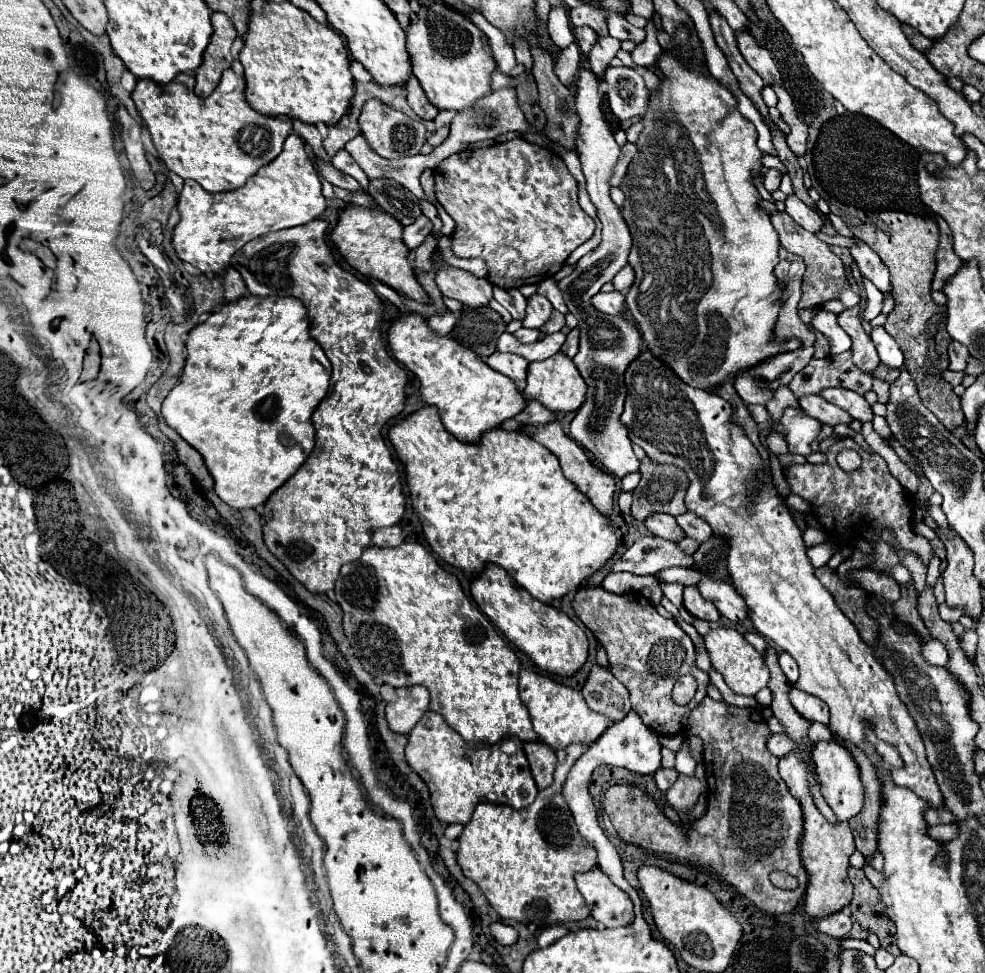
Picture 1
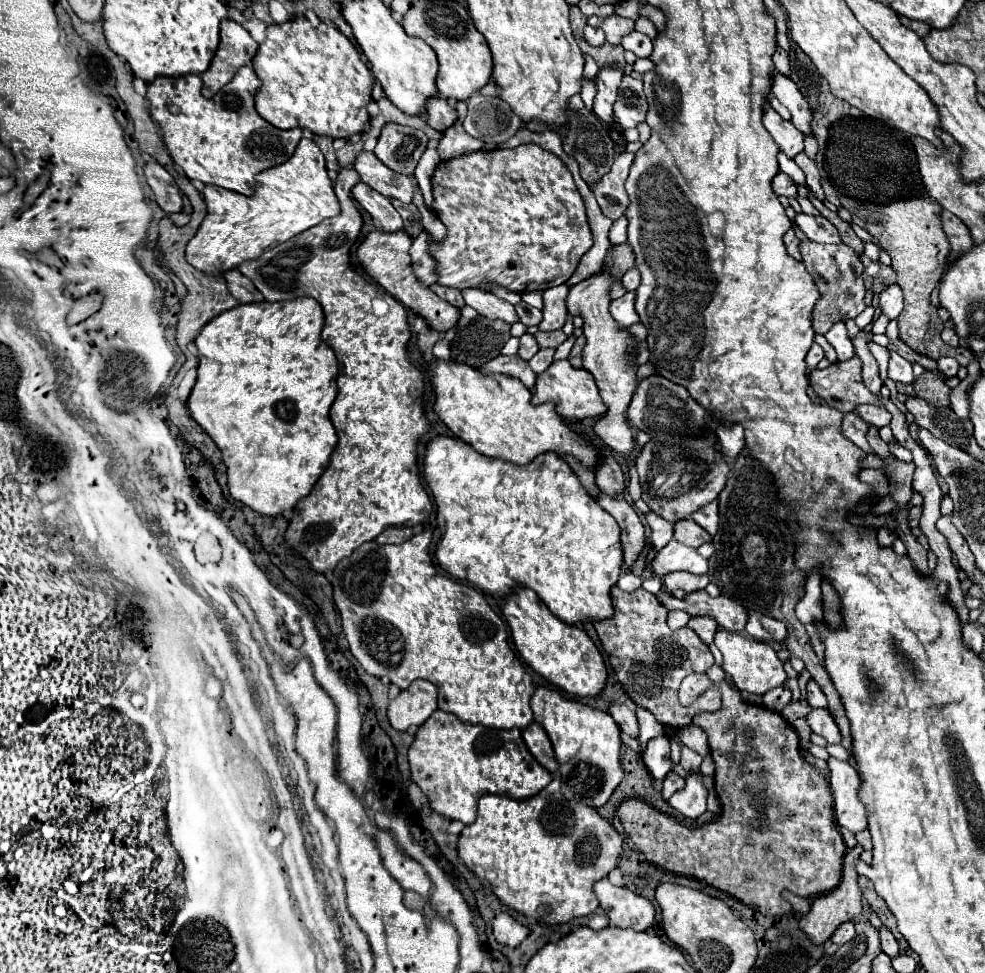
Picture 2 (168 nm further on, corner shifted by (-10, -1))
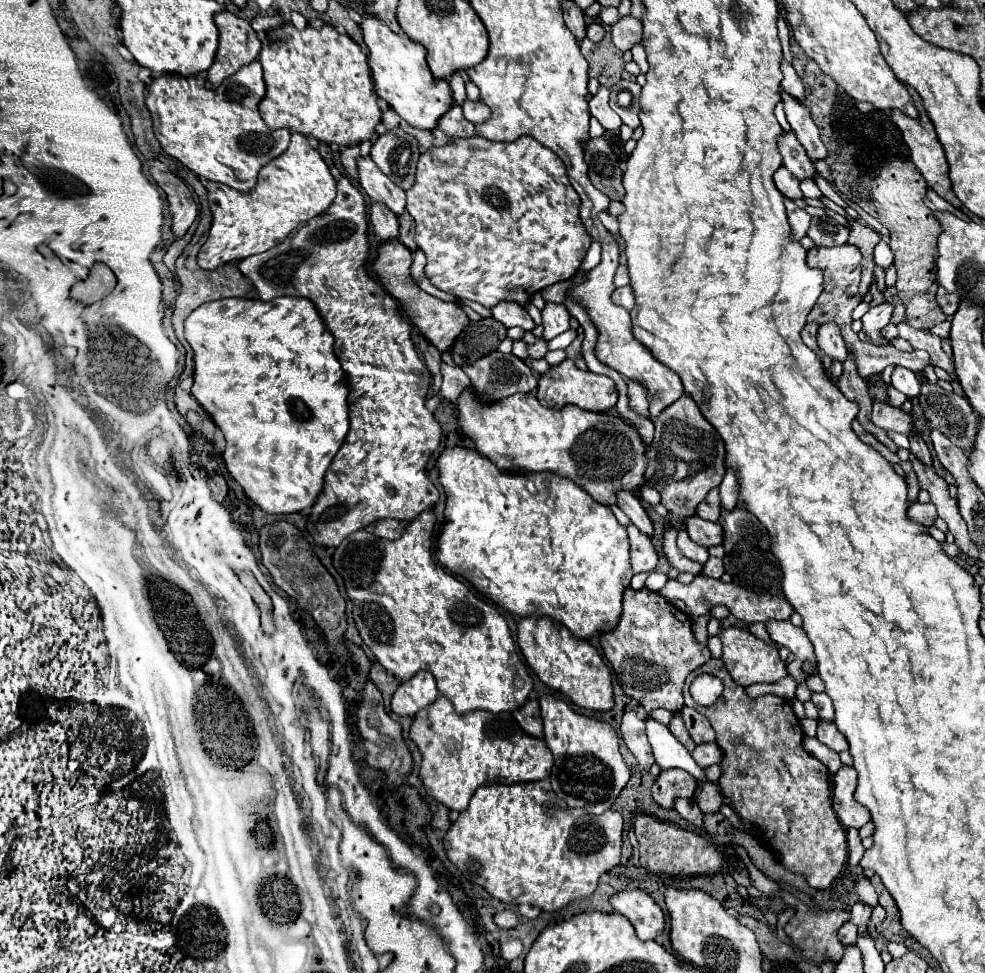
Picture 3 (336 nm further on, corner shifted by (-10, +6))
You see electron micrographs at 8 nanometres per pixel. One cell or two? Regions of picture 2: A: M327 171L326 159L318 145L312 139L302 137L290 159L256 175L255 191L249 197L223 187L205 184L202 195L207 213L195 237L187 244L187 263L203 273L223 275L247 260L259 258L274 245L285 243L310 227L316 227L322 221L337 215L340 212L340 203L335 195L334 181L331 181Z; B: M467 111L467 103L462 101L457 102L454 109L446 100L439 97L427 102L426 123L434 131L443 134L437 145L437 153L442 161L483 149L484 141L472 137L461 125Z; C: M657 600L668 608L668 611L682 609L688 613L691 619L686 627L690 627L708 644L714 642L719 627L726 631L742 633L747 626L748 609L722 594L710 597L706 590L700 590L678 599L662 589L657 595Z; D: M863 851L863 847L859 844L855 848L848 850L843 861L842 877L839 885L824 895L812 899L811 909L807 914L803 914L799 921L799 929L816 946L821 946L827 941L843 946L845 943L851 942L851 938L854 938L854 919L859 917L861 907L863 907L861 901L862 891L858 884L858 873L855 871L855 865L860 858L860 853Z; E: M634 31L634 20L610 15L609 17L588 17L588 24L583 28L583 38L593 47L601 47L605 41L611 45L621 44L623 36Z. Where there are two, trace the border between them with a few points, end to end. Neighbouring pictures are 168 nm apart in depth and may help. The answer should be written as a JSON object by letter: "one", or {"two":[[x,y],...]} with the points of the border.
{"A":"one","B":{"two":[[455,108],[457,120],[442,133]]},"C":{"two":[[691,617],[709,615],[719,626]]},"D":{"two":[[853,921],[849,920],[843,923],[829,940]]},"E":{"two":[[587,24],[598,26],[606,40]]}}

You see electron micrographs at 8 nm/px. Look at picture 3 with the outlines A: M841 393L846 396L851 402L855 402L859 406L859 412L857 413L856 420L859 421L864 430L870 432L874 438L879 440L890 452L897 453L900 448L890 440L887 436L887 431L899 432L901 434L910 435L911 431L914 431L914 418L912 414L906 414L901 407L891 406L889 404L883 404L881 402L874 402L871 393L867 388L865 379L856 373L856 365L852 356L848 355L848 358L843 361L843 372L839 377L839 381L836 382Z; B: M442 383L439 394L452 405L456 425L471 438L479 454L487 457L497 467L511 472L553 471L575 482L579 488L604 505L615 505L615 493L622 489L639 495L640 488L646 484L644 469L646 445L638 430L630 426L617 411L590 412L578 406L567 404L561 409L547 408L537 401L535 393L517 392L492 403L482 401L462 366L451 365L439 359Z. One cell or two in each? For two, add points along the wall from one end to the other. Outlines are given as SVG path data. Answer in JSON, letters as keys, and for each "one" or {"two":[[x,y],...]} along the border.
{"A":{"two":[[874,402],[871,405],[870,420],[876,426],[886,431]]},"B":{"two":[[470,385],[467,385],[458,394],[454,405]]}}

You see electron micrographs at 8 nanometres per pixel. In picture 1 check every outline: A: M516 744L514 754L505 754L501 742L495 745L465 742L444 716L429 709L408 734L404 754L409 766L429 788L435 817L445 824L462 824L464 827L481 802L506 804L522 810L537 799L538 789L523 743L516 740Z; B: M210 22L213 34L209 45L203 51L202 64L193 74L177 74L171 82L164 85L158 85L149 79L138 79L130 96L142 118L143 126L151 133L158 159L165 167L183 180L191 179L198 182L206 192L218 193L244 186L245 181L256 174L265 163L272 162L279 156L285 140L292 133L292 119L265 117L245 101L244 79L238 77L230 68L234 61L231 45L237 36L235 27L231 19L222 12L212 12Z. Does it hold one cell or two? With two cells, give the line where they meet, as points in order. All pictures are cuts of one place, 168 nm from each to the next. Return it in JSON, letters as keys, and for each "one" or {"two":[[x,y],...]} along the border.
{"A":"one","B":{"two":[[229,68],[221,74],[212,92],[204,97],[200,97],[193,90],[193,74]]}}

